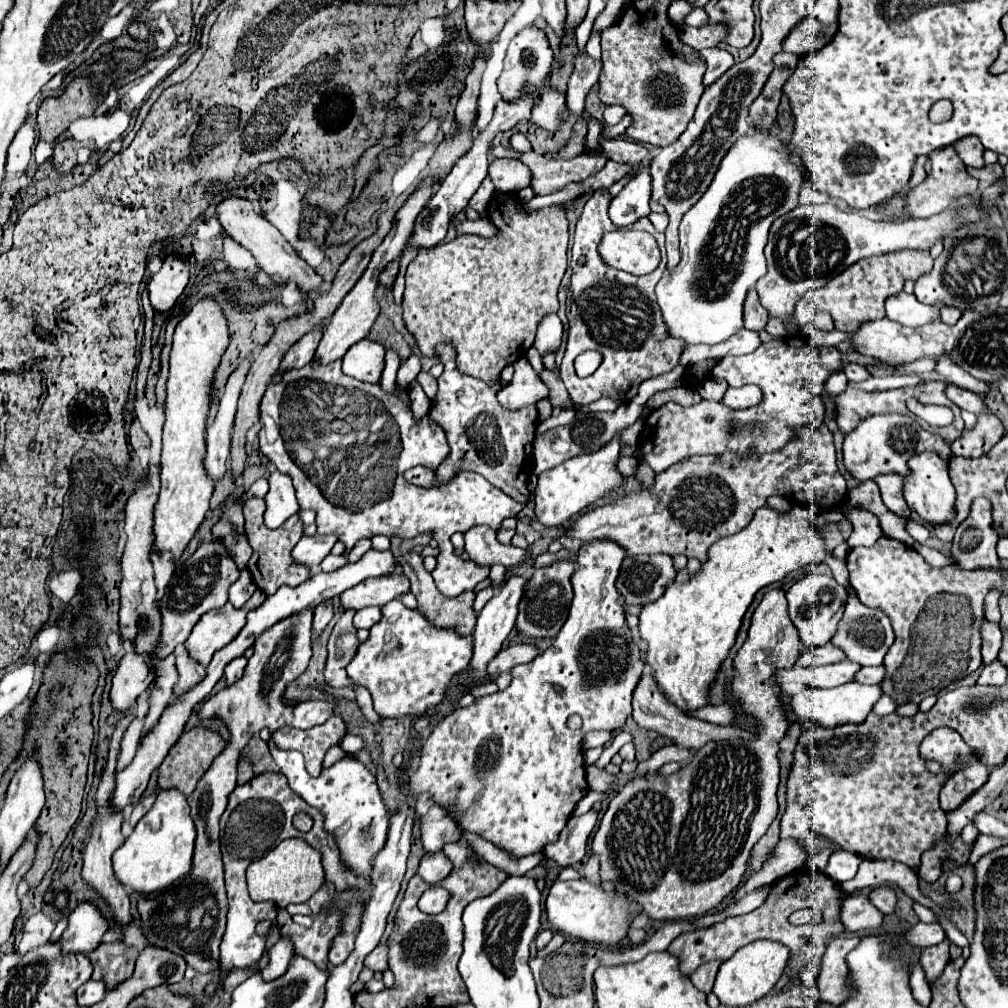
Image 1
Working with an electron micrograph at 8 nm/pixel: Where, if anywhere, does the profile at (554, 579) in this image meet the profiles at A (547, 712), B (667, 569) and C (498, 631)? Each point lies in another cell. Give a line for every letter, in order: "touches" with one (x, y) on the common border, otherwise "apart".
A: touches (572, 599)
B: apart
C: touches (520, 600)

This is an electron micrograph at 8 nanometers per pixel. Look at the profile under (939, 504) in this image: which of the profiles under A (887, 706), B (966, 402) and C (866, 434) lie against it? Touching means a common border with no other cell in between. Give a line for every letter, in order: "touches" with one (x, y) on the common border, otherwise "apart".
A: apart
B: apart
C: touches (919, 454)

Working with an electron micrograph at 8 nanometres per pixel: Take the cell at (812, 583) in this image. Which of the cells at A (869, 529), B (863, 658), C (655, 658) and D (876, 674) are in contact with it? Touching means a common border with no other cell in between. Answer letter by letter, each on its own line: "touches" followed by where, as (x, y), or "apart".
A: apart
B: touches (841, 617)
C: touches (836, 581)
D: apart

